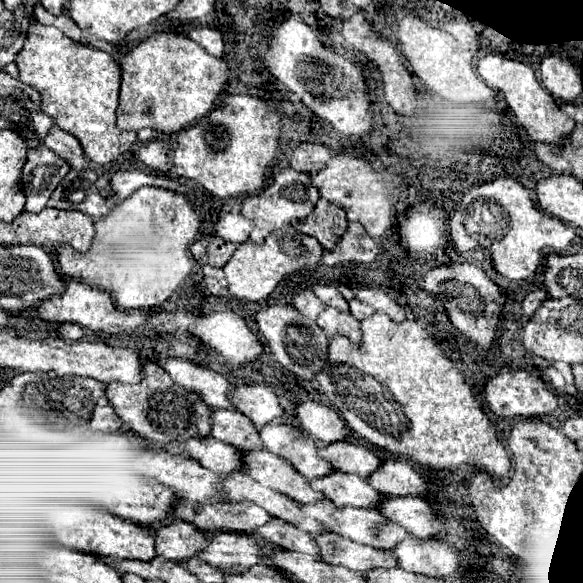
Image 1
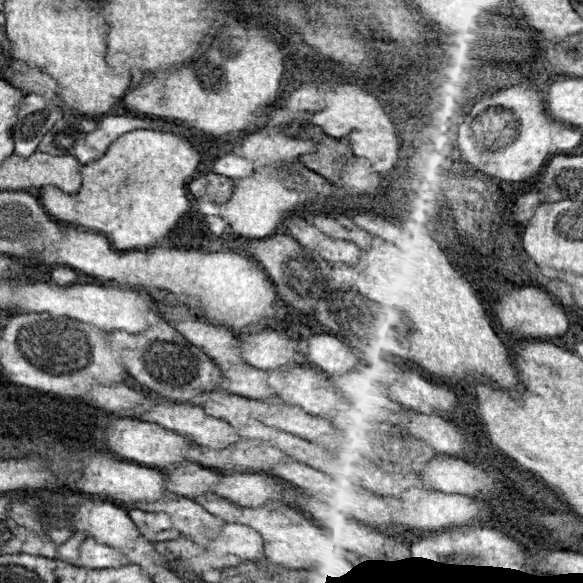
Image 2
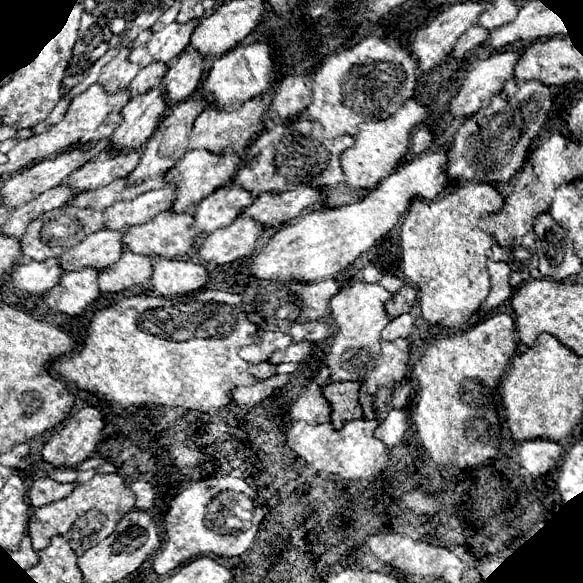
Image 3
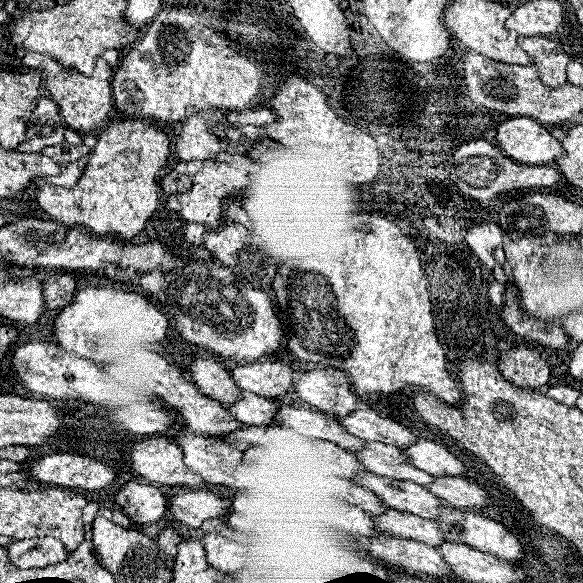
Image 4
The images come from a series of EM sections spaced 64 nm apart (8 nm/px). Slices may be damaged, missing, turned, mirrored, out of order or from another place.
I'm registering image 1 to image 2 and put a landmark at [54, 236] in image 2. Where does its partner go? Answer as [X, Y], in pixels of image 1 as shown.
[63, 294]

